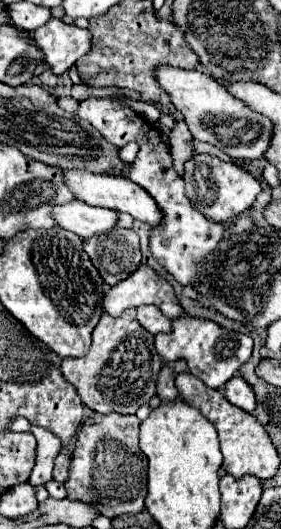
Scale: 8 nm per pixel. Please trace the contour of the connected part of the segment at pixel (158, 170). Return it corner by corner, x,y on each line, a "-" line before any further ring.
87,98
81,102
77,116
91,122
111,144
119,148
127,142
139,144
137,158
133,160
133,168
125,176
135,184
143,186
155,198
155,202
165,214
161,226
153,228
151,252
165,266
165,270
175,276
177,282
193,288
193,284
197,284
199,278
199,264
203,264
205,258
217,250
223,238
223,230
225,230
223,224
207,220
201,212
193,208
193,204
185,196
183,178
177,176
177,172
173,170
169,148
161,142
161,136
155,130
155,126
149,124
143,116
139,116
135,110
131,110
125,104
119,104
113,98

